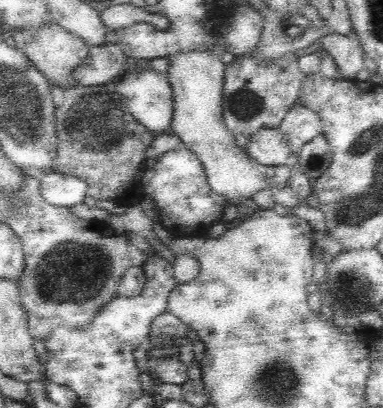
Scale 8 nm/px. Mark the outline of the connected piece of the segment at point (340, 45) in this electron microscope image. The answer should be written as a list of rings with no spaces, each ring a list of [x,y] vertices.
[[[327,34],[319,40],[321,50],[327,50],[329,58],[333,56],[339,76],[343,80],[353,80],[363,68],[363,46],[357,36],[341,36],[341,34]]]

